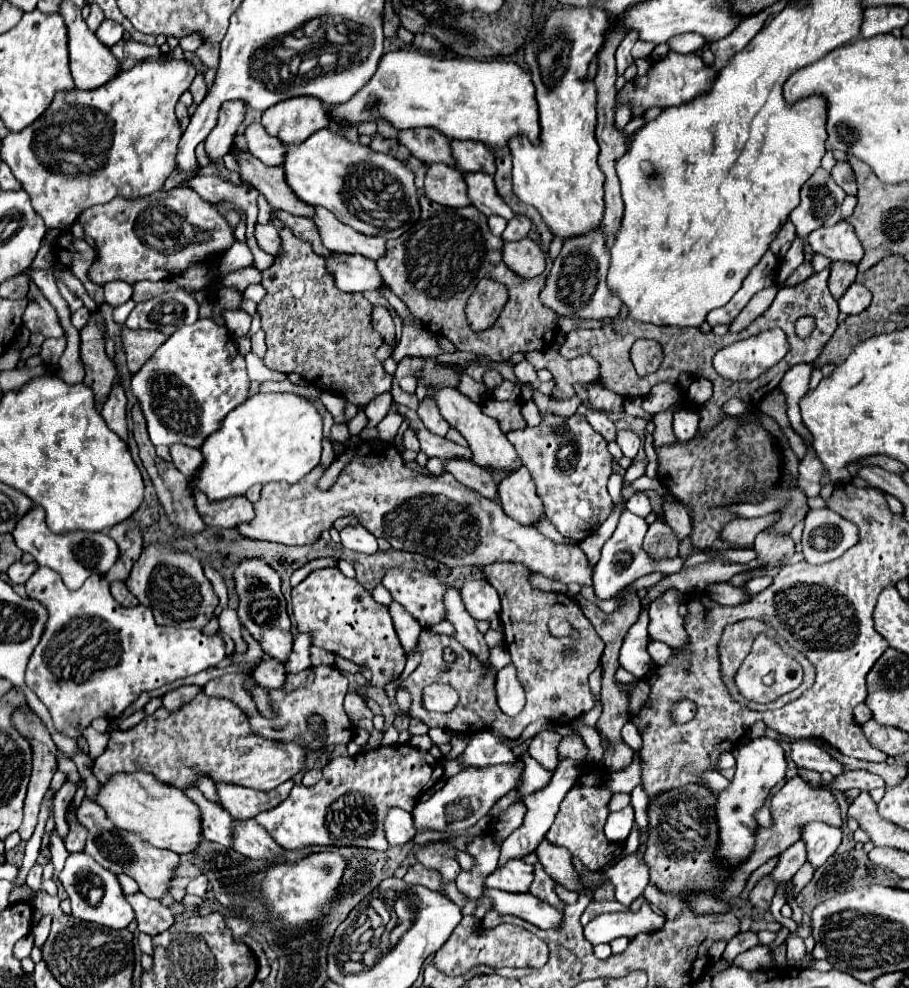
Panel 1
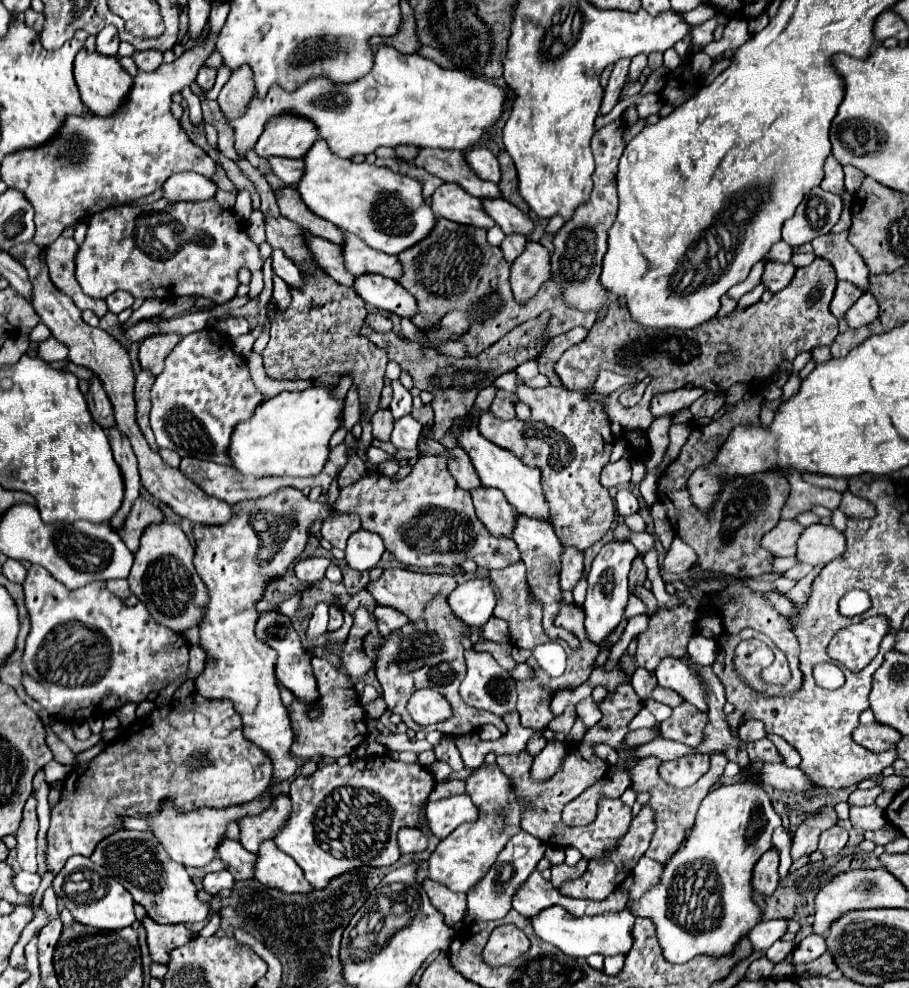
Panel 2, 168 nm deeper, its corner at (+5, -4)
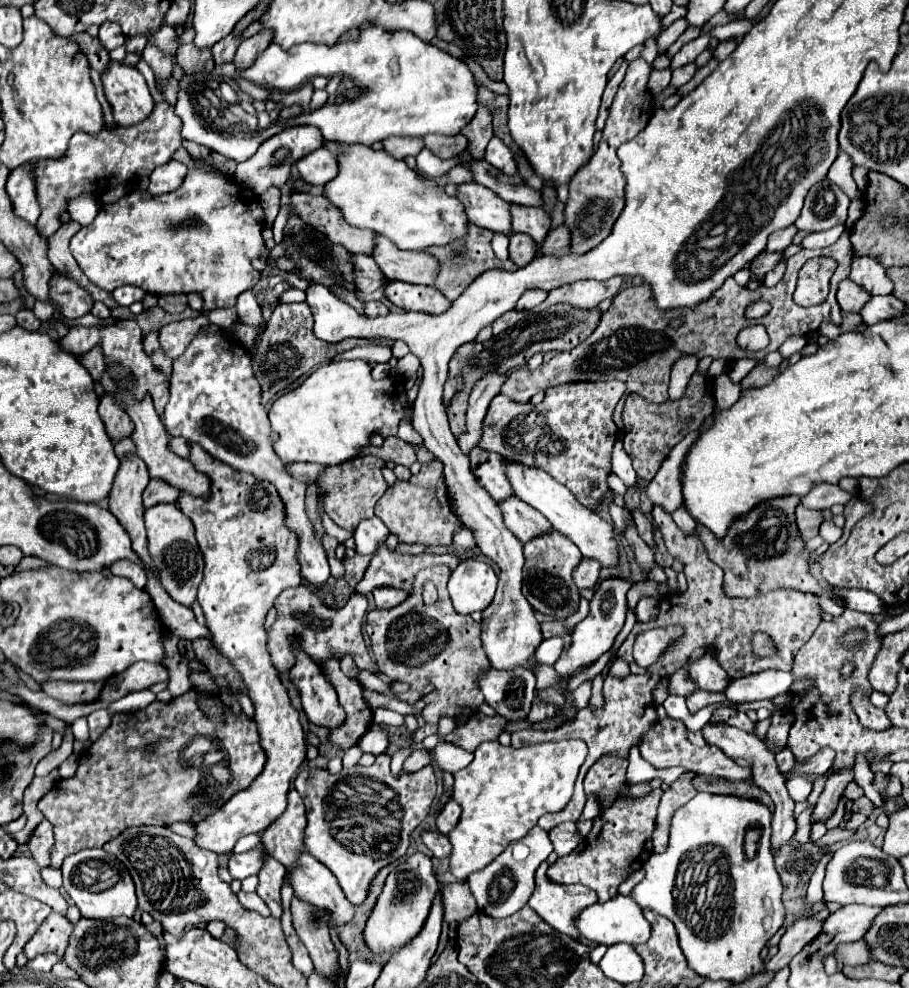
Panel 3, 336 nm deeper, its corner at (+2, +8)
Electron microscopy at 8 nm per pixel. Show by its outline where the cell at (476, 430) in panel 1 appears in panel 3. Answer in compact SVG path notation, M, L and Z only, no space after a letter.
M501 458L501 460L503 460L503 468L507 472L507 480L513 486L513 492L517 498L527 502L535 510L539 510L551 522L551 526L555 530L559 530L561 534L565 534L569 540L573 540L579 546L583 556L599 560L601 566L611 566L617 562L617 542L613 540L613 526L609 522L605 522L593 510L579 504L575 494L571 490L567 490L567 486L553 480L547 472L543 472L535 466L521 464L521 462L511 462L505 458Z

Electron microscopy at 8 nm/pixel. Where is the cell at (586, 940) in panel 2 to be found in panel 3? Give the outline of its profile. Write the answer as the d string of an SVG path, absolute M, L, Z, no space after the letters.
M613 896L611 900L607 902L597 902L589 908L585 908L583 912L579 912L579 916L575 916L575 928L579 930L579 934L589 940L589 942L595 942L595 944L605 944L605 946L613 946L613 944L619 944L619 942L627 942L627 944L643 944L649 940L649 932L651 932L651 926L649 922L643 918L641 914L641 908L635 904L633 898L629 896Z

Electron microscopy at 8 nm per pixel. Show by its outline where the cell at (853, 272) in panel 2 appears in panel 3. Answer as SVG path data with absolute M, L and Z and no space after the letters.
M853 256L851 258L849 278L855 284L863 286L869 294L891 294L893 292L893 282L887 278L885 268L869 256L865 256L865 258Z

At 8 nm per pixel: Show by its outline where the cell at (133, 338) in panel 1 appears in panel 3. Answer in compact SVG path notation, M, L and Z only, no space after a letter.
M195 316L195 318L183 318L183 320L177 320L177 322L171 322L171 324L165 324L161 330L159 330L159 342L161 342L161 348L167 352L167 356L171 358L177 358L185 352L187 344L193 340L193 336L203 328L207 326L209 320L207 316Z

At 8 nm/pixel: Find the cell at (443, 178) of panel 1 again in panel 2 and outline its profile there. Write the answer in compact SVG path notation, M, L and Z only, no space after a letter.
M442 184L432 196L432 210L436 212L436 216L452 220L456 224L484 230L496 226L496 222L486 214L480 198L470 196L458 184Z

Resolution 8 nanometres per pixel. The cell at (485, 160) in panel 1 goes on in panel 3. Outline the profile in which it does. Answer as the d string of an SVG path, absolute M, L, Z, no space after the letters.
M493 138L493 140L489 142L483 160L489 162L491 166L495 166L497 170L501 170L503 174L515 174L515 172L517 172L511 150L509 150L499 138Z

